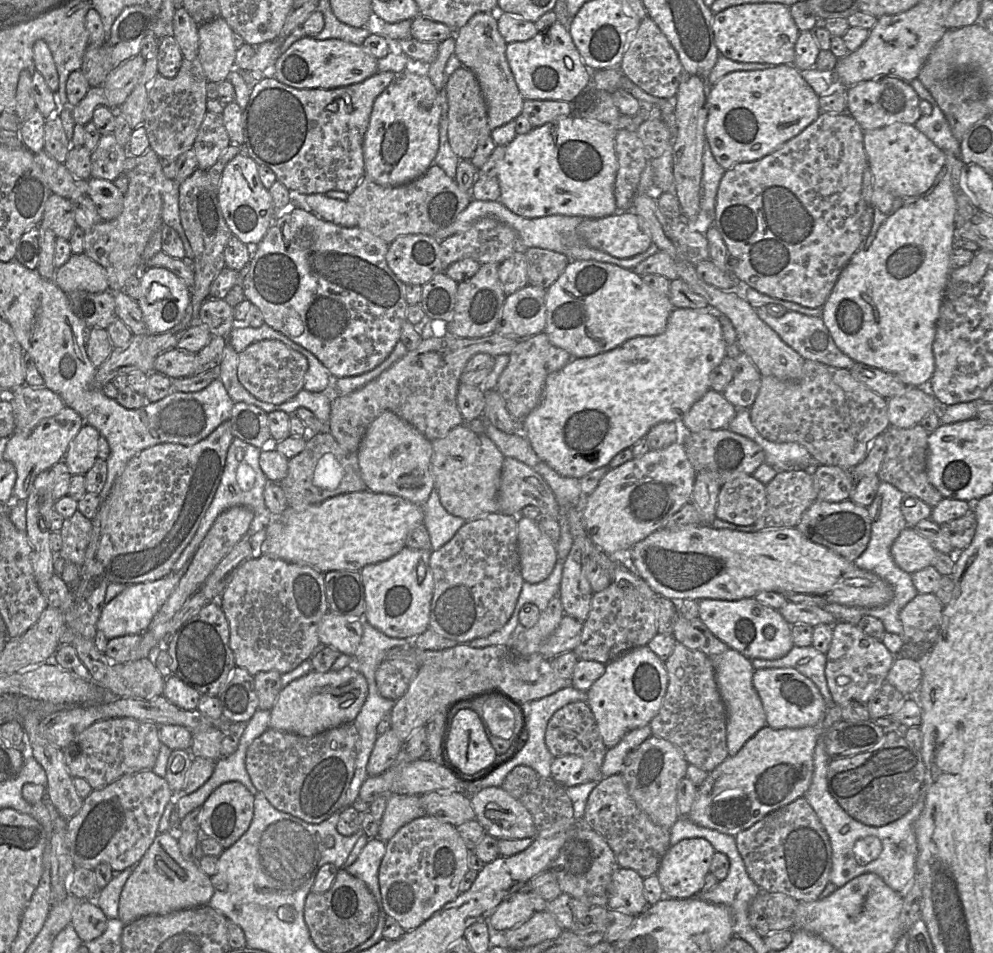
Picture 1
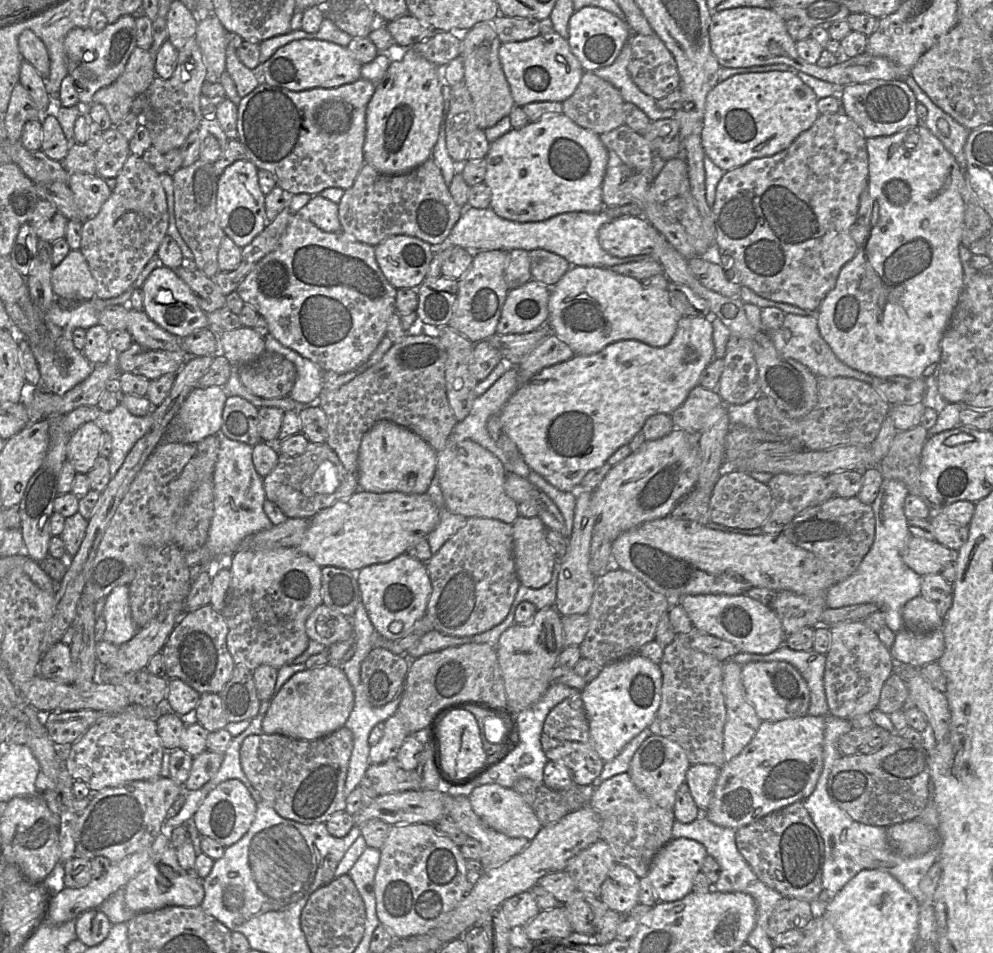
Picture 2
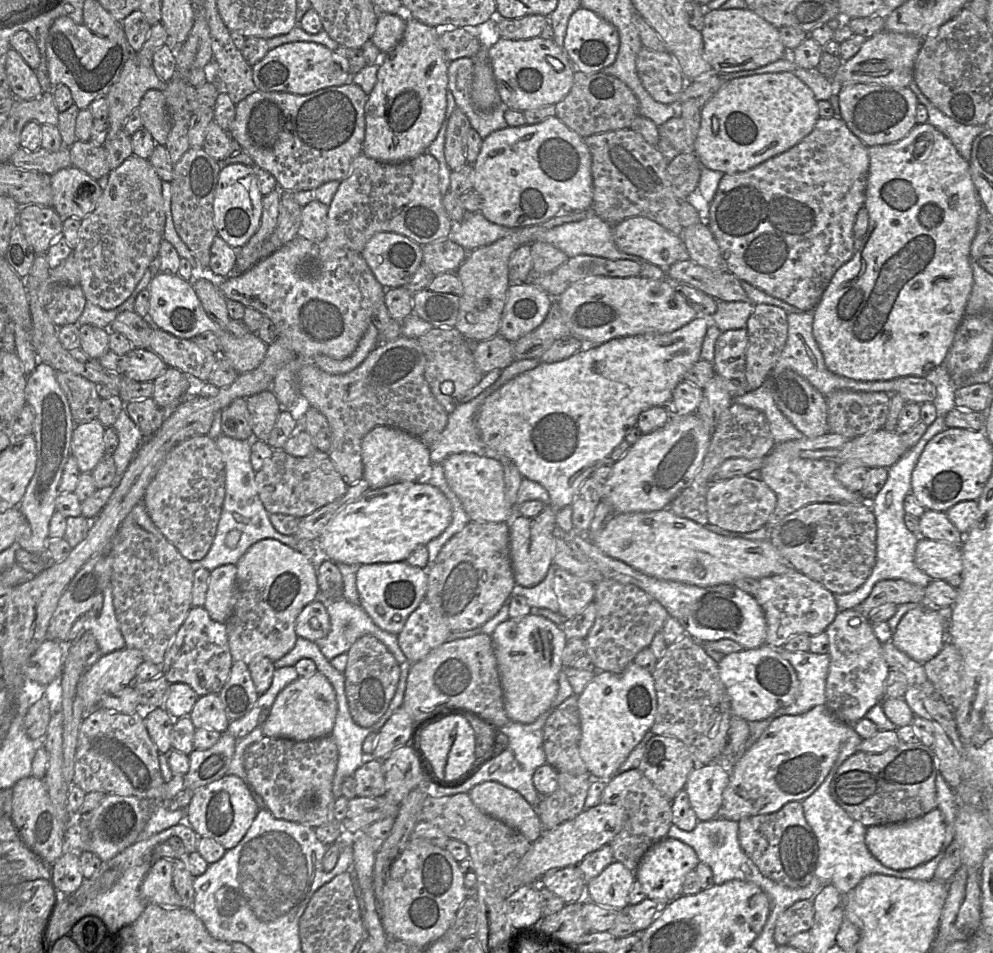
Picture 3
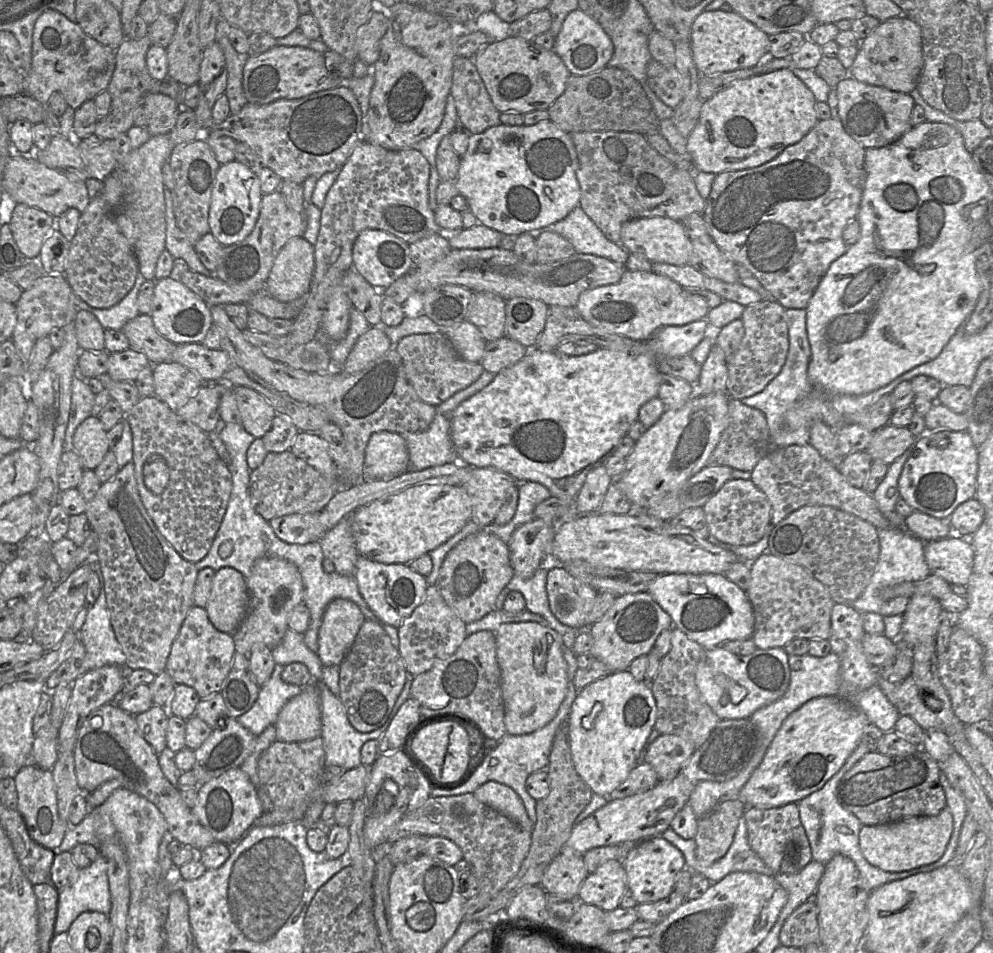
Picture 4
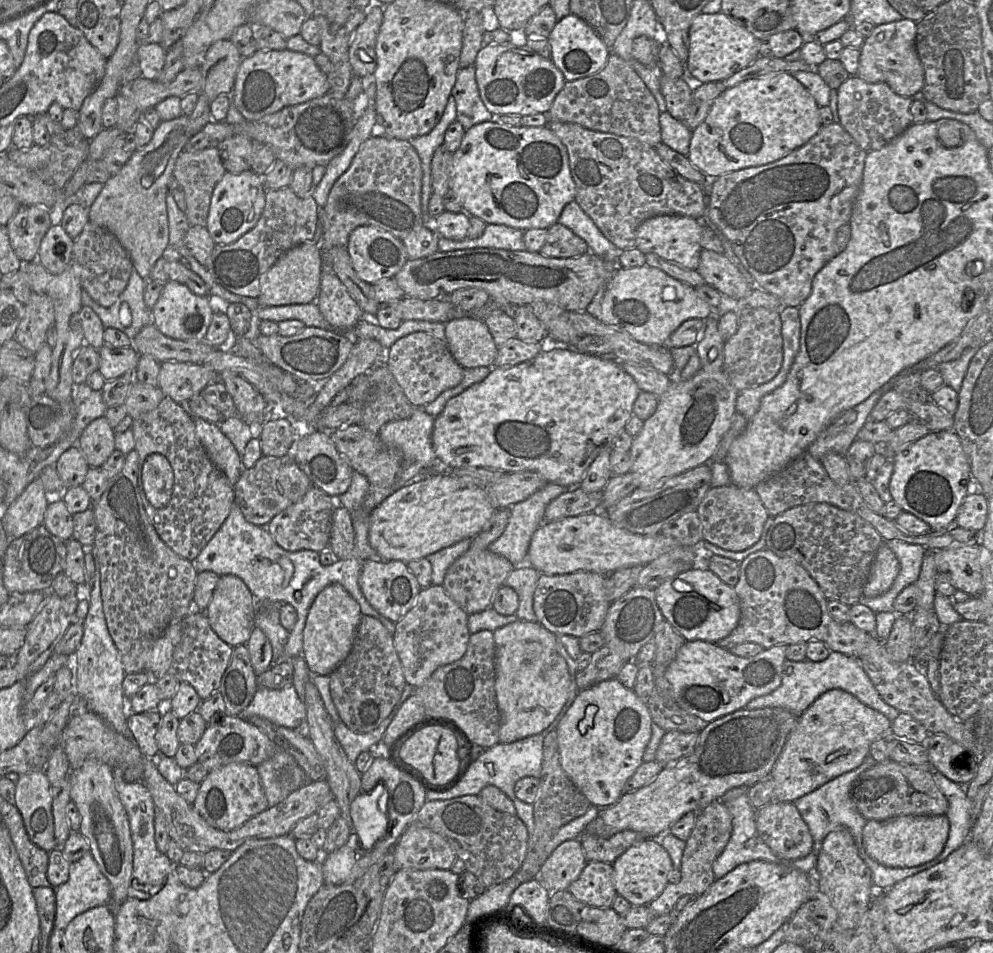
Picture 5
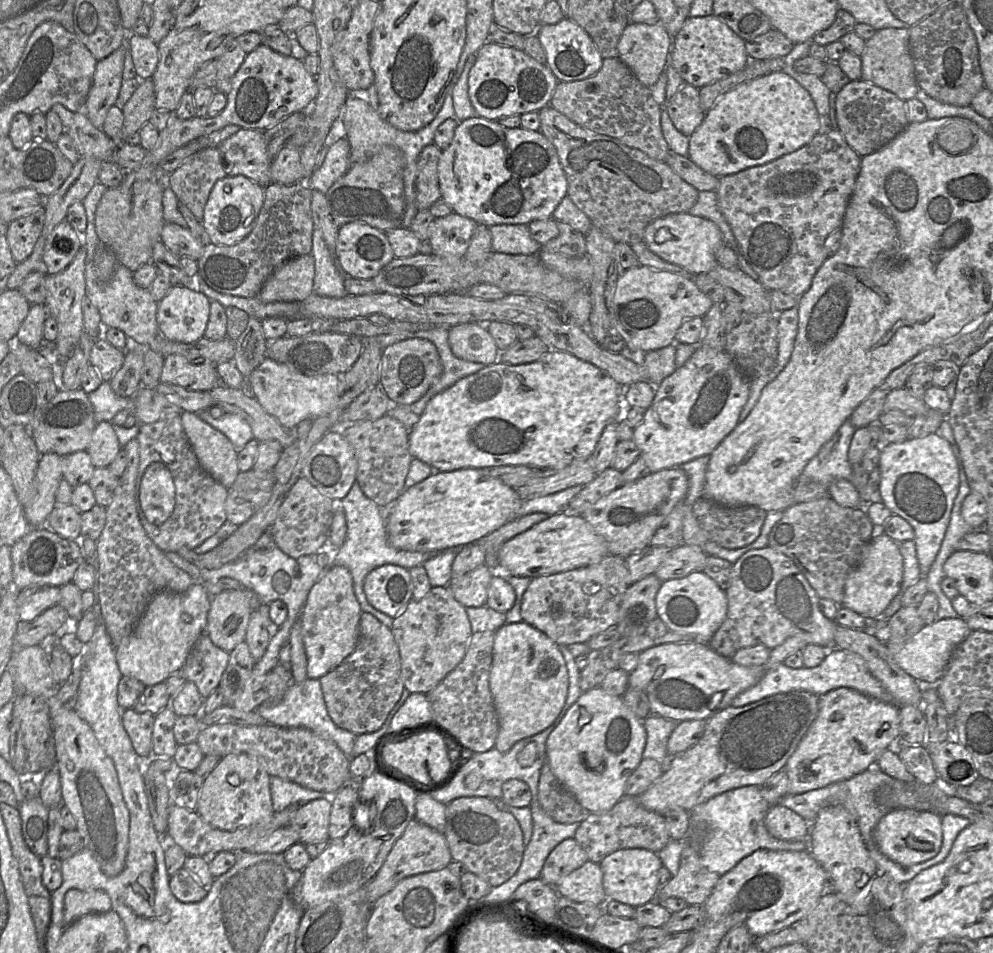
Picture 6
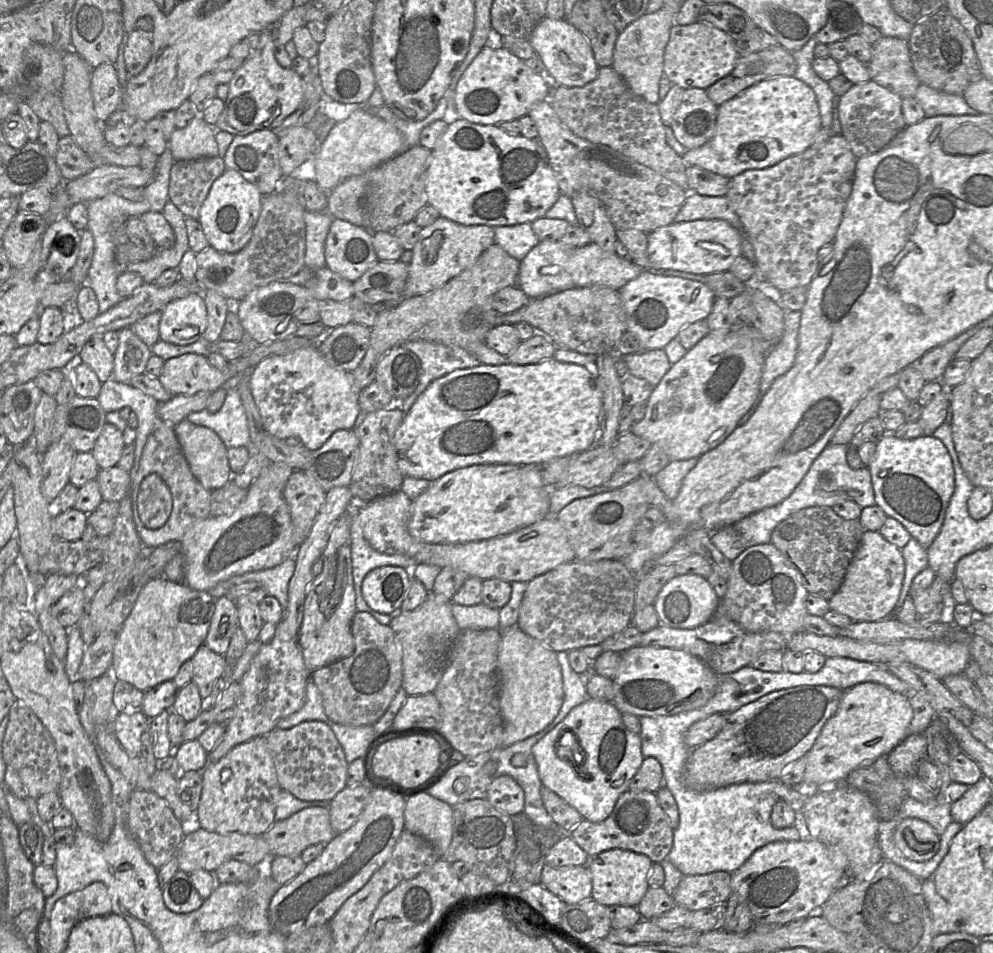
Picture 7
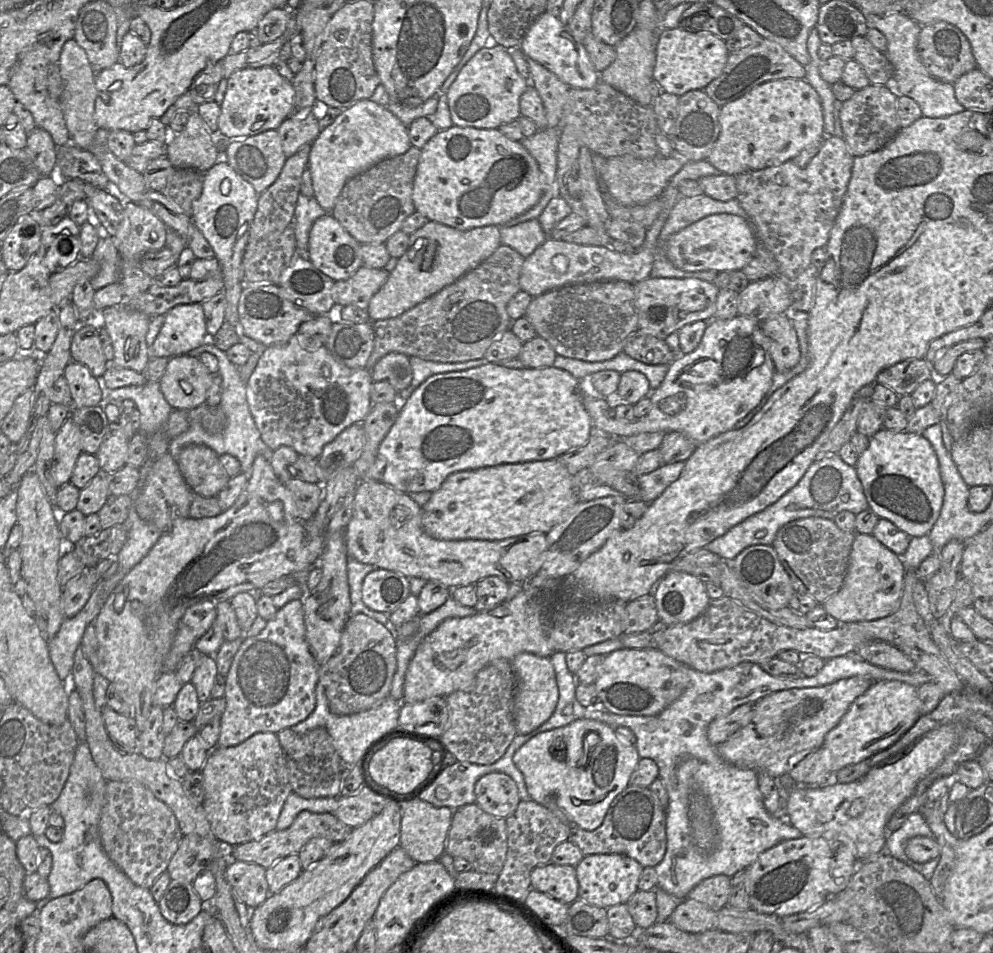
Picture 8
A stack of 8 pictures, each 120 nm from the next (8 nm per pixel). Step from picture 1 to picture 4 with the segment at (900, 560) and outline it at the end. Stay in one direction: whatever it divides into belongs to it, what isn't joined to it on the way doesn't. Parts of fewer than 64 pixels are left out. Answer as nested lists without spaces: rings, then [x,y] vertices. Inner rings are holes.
[[[958,534],[924,542],[924,556],[930,572],[948,583],[967,585],[974,563],[972,544]]]

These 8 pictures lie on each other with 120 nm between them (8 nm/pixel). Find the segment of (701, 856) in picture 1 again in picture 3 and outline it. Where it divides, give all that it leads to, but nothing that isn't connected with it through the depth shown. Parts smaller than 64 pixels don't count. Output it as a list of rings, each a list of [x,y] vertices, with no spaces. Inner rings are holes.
[[[665,838],[651,846],[643,855],[635,870],[635,879],[648,899],[670,902],[682,895],[686,875],[695,870],[699,859],[692,847],[674,838]]]

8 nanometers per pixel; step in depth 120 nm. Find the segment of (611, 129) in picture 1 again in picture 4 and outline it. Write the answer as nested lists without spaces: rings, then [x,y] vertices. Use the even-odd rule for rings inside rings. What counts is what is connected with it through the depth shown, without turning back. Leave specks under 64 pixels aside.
[[[550,120],[540,121],[534,125],[499,125],[490,127],[482,133],[472,134],[465,154],[461,157],[458,175],[455,183],[459,194],[463,195],[469,204],[469,210],[476,216],[478,221],[493,228],[504,235],[520,235],[523,233],[537,233],[562,220],[568,213],[579,204],[580,186],[576,178],[577,156],[570,134],[560,129]]]

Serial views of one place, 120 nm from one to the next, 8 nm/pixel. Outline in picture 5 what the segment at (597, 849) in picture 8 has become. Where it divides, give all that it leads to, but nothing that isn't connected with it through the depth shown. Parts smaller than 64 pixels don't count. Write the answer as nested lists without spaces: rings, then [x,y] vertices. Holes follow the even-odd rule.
[[[624,830],[609,838],[583,833],[578,838],[588,861],[598,861],[612,864],[629,847],[644,840],[644,837],[635,831]]]

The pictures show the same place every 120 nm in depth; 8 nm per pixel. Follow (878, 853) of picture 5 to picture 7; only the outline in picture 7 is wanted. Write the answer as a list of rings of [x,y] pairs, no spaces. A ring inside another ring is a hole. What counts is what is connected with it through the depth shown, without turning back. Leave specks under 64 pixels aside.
[[[905,818],[894,831],[894,843],[908,860],[924,862],[938,852],[940,836],[929,823],[918,818]]]

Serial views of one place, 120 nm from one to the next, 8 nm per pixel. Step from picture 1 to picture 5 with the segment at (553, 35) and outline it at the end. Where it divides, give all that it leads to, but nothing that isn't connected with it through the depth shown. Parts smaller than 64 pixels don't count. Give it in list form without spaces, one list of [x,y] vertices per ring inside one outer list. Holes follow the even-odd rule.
[[[510,42],[483,45],[474,66],[481,99],[494,117],[547,113],[566,82],[550,58],[542,57],[526,45]]]

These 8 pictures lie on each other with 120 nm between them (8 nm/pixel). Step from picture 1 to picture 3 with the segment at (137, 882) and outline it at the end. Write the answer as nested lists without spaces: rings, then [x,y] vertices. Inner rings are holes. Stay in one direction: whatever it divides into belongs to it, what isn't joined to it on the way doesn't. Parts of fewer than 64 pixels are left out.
[[[165,858],[152,864],[140,887],[141,897],[147,904],[181,907],[181,899],[172,884],[173,867],[174,862]]]

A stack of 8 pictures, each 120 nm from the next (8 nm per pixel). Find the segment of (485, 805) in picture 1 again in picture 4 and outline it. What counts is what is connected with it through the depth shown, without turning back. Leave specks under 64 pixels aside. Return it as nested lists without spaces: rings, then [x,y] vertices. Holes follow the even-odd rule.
[[[487,781],[479,786],[473,795],[478,801],[504,814],[526,831],[532,832],[534,824],[529,819],[523,802],[509,786]]]

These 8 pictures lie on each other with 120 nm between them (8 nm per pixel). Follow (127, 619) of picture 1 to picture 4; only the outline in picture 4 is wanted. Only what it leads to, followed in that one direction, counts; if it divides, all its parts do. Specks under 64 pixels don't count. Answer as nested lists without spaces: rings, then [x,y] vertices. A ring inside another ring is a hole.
[[[94,564],[99,580],[100,594],[89,608],[85,623],[79,631],[79,638],[86,650],[88,671],[105,665],[116,665],[126,670],[126,656],[111,625],[103,574]]]

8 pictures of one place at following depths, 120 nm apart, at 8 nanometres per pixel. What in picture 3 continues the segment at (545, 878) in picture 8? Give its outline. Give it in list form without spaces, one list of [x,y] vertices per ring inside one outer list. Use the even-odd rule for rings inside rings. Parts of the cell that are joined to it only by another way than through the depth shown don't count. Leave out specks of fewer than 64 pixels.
[[[613,861],[586,883],[584,898],[606,908],[626,910],[629,891],[636,881],[634,872],[622,863]]]

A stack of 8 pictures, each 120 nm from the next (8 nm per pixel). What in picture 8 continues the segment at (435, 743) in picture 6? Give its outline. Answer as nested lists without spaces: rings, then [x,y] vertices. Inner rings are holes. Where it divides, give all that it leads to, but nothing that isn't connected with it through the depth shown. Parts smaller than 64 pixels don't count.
[[[397,738],[373,755],[368,771],[376,783],[396,792],[408,792],[430,773],[433,754],[426,743]]]

